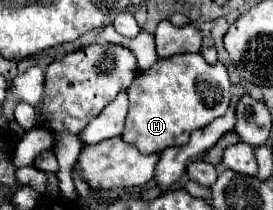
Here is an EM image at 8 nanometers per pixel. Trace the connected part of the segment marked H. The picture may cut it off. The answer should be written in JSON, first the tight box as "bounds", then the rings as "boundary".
{"bounds":[121,54,231,154],"boundary":[[[175,54],[167,60],[161,60],[151,70],[141,72],[129,86],[129,112],[121,138],[143,154],[157,154],[167,146],[183,146],[193,130],[205,128],[215,118],[227,112],[231,100],[229,86],[231,82],[227,76],[227,68],[219,62],[215,66],[209,66],[201,54]]]}

